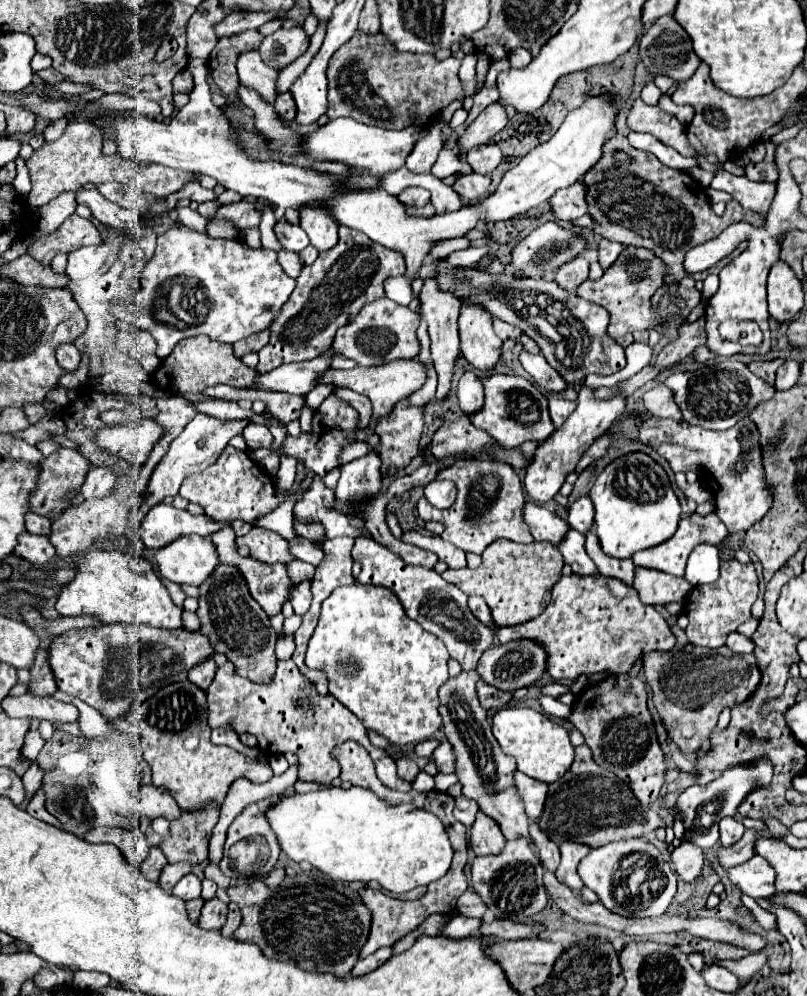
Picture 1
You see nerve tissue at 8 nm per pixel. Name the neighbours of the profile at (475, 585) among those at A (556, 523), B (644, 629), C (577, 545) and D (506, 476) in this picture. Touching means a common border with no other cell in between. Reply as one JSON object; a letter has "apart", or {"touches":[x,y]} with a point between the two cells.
{"A":{"touches":[544,541]},"B":{"touches":[532,617]},"C":{"touches":[559,553]},"D":{"touches":[507,539]}}

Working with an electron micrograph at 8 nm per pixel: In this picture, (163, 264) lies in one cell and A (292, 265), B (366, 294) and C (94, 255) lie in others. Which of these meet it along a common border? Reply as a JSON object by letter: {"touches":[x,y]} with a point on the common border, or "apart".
{"A":{"touches":[282,268]},"B":{"touches":[283,304]},"C":"apart"}

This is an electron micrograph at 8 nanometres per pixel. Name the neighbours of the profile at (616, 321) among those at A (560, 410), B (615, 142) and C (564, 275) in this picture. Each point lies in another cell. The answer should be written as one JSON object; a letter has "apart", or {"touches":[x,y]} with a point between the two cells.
{"A":"apart","B":{"touches":[647,249]},"C":{"touches":[579,285]}}

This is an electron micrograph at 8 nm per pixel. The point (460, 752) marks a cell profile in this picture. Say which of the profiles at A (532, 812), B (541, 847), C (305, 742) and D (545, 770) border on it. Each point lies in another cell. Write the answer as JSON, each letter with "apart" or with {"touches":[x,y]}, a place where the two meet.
{"A":{"touches":[519,796]},"B":{"touches":[528,831]},"C":"apart","D":{"touches":[501,748]}}

